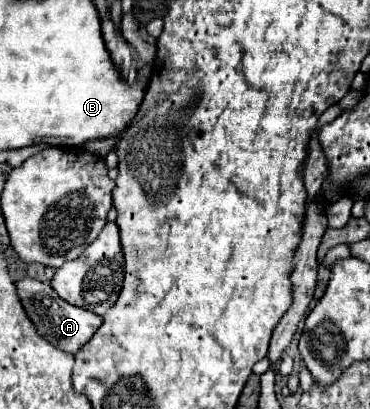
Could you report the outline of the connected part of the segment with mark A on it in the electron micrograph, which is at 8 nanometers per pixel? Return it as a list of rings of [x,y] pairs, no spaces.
[[[25,277],[25,279],[17,281],[17,291],[19,291],[21,303],[23,303],[29,319],[37,327],[39,335],[45,337],[51,345],[55,345],[55,347],[59,347],[59,349],[63,349],[67,353],[75,355],[93,337],[95,329],[99,329],[99,325],[101,325],[99,315],[91,315],[91,311],[87,311],[87,309],[69,305],[59,295],[55,295],[55,291],[53,291],[53,287],[49,283],[41,283],[37,279]]]

